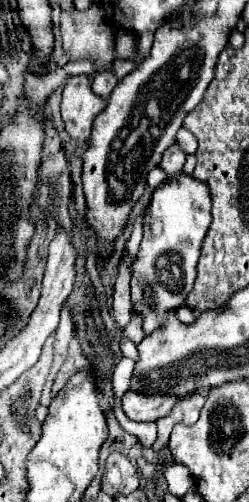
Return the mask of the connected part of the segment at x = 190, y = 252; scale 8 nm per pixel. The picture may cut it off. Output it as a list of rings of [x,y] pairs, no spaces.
[[[184,172],[168,178],[154,190],[144,218],[144,238],[130,280],[132,308],[142,314],[146,334],[164,324],[166,312],[180,308],[192,290],[200,246],[210,226],[210,208],[212,196],[208,196],[204,182]]]

